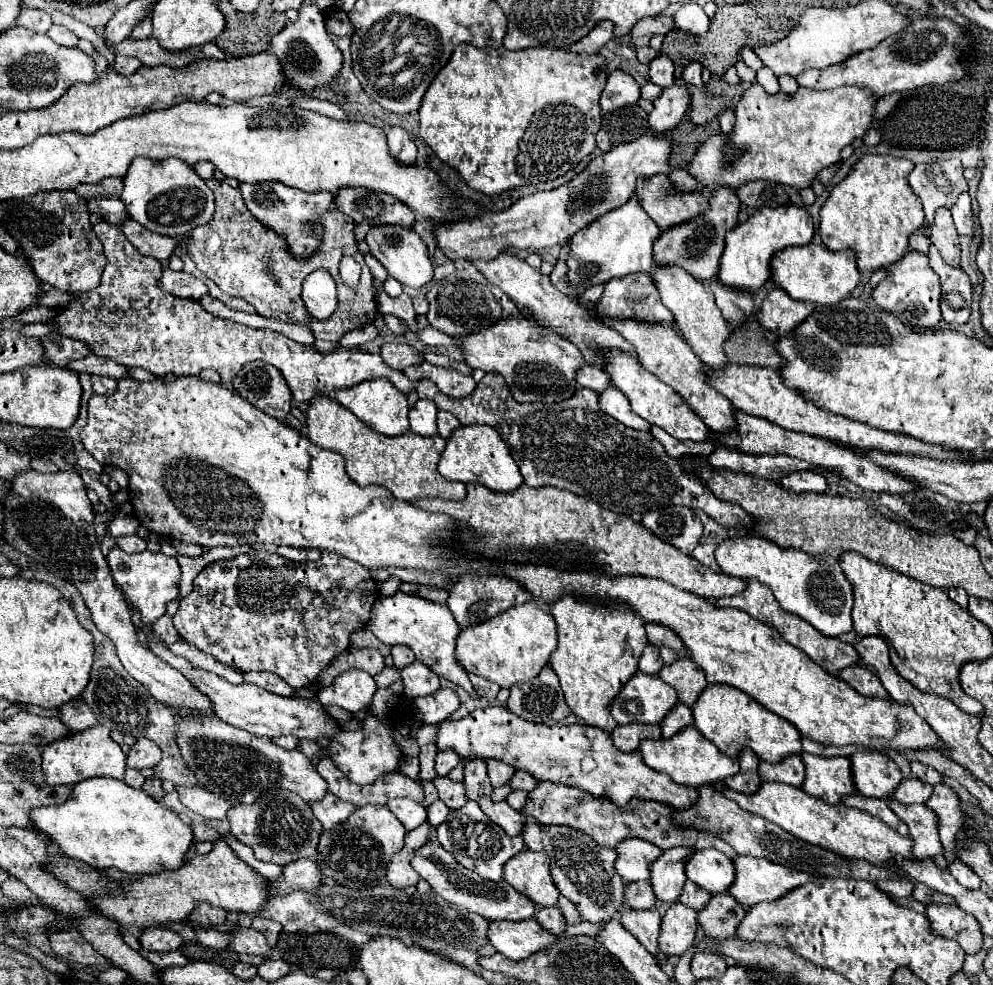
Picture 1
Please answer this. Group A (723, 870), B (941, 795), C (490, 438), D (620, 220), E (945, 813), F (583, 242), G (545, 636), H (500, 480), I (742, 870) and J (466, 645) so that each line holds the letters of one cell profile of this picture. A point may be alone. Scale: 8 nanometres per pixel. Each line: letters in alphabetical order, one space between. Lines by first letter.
A
B E
C H
D F
G J
I

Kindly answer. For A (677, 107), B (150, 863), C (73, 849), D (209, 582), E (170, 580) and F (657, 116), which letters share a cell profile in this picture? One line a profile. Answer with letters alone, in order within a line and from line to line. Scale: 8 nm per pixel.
A F
B C
D
E

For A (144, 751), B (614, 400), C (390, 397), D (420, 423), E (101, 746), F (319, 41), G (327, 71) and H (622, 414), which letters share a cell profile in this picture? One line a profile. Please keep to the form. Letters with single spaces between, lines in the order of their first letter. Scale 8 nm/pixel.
A
B H
C
D
E
F G

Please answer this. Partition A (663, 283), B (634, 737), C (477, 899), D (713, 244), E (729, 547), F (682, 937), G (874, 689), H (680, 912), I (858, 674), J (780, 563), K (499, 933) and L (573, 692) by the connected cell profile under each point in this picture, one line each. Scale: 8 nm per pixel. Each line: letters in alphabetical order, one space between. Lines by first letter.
A
B
C
D
E J
F H
G I
K
L

